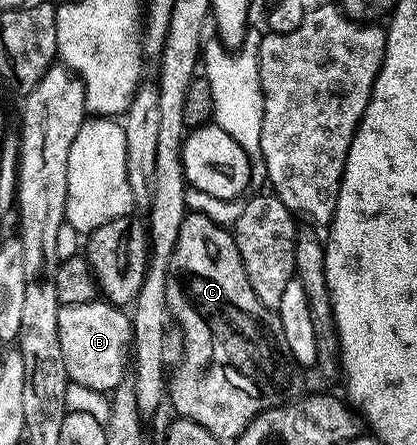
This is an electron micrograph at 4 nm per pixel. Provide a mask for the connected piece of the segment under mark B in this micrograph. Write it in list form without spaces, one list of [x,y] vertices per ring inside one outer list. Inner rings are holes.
[[[106,301],[60,306],[57,337],[61,337],[61,353],[65,356],[65,373],[70,382],[111,393],[128,374],[133,328],[132,316],[124,308]]]

